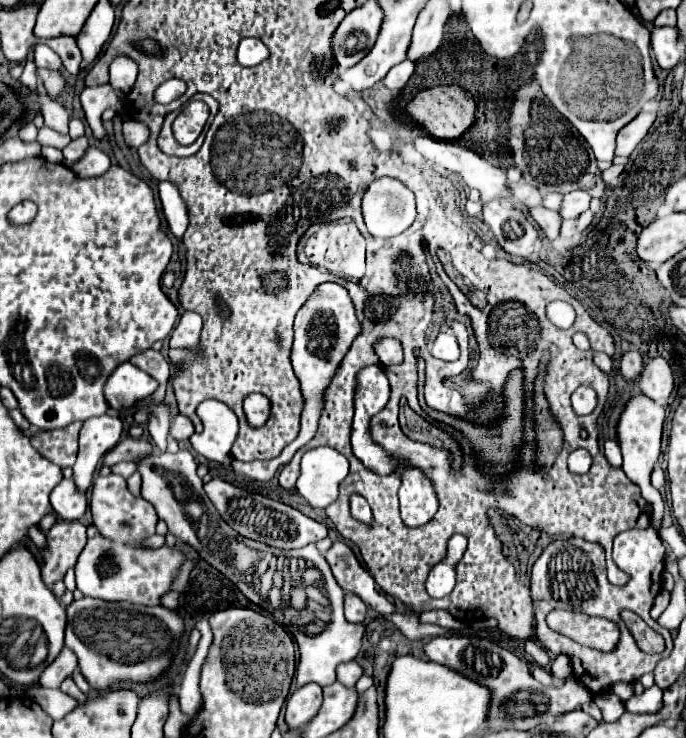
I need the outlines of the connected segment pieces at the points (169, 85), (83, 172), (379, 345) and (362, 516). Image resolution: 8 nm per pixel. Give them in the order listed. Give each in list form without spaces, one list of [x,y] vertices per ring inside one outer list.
[[[173,78],[173,80],[163,82],[163,84],[155,90],[155,100],[157,100],[159,104],[169,104],[169,102],[181,98],[181,96],[185,94],[185,90],[187,90],[187,84],[185,84],[183,80],[179,80],[179,78]]]
[[[91,146],[91,148],[87,150],[87,154],[85,154],[79,162],[75,162],[75,164],[71,166],[71,170],[73,170],[77,176],[81,176],[81,178],[95,178],[95,176],[105,174],[105,172],[109,170],[109,166],[111,166],[109,156],[107,156],[105,152],[101,152],[99,148]]]
[[[381,338],[373,344],[373,350],[377,352],[377,356],[381,358],[383,366],[395,366],[403,362],[403,348],[399,344],[397,338]]]
[[[351,496],[351,514],[361,522],[371,520],[371,508],[363,496]]]

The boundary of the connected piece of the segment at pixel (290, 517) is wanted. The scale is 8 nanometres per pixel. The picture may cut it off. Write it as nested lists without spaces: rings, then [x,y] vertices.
[[[207,482],[205,484],[205,492],[209,496],[209,500],[215,504],[217,512],[221,512],[221,518],[241,536],[263,542],[267,546],[273,548],[283,548],[283,550],[291,550],[291,548],[303,548],[307,544],[313,544],[317,540],[323,540],[327,536],[327,528],[311,518],[307,518],[305,514],[301,514],[299,510],[271,500],[263,494],[257,492],[247,492],[239,486],[233,486],[229,482]]]

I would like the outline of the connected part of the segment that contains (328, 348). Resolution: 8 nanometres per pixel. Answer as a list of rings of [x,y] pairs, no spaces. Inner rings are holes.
[[[333,282],[321,284],[313,296],[305,302],[305,306],[297,312],[295,318],[295,342],[291,348],[291,364],[295,375],[301,383],[301,391],[305,399],[305,405],[300,417],[300,431],[297,438],[288,444],[275,460],[252,462],[232,461],[235,472],[257,480],[257,482],[269,482],[283,466],[291,461],[294,454],[307,445],[315,436],[318,422],[323,410],[323,394],[329,388],[335,370],[341,366],[341,360],[349,352],[353,340],[361,334],[361,322],[357,320],[353,300],[349,292]]]

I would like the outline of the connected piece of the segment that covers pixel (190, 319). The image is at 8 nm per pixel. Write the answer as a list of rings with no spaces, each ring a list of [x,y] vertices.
[[[183,312],[183,316],[179,318],[179,322],[171,334],[169,346],[197,350],[199,334],[201,334],[201,316],[197,316],[195,312]]]

